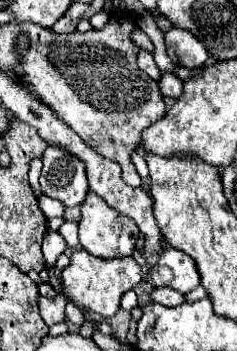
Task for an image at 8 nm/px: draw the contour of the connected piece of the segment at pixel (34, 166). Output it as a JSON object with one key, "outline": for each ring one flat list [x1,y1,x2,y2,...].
{"outline":[[35,159,35,161,31,163,29,181,31,181,31,189,33,189,33,193,35,193,35,197,37,197,37,199,43,195,43,193,41,193,41,189,39,189,39,173,41,173,41,161,39,161,39,159]]}

